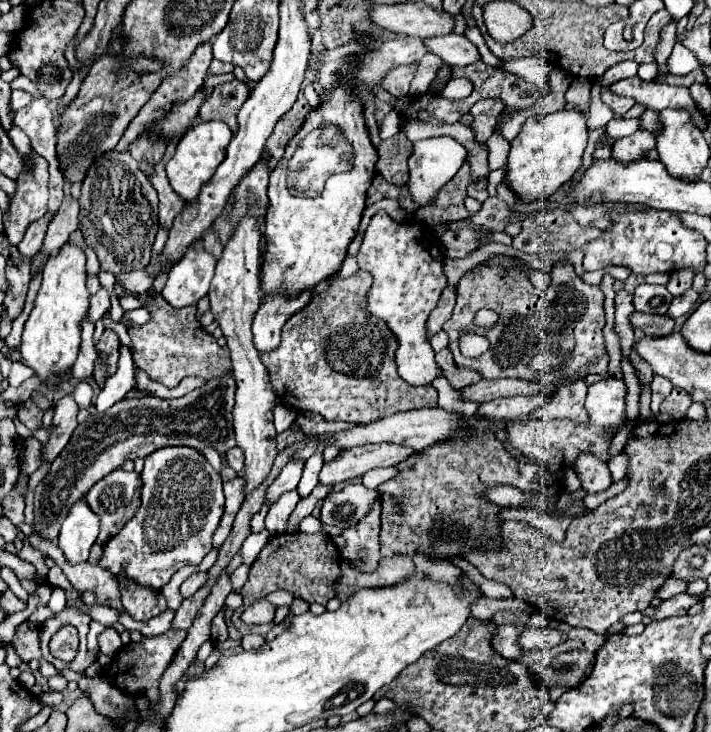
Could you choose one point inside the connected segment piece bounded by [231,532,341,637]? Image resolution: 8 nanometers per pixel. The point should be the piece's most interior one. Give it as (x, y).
(307, 565)

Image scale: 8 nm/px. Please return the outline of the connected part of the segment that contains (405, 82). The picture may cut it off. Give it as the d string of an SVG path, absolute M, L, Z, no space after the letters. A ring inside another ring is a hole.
M415 62L407 64L407 66L399 66L399 68L395 68L395 70L391 70L387 74L387 78L383 80L383 88L389 90L395 98L405 96L409 92L409 84L411 84L415 72L417 72L417 64Z

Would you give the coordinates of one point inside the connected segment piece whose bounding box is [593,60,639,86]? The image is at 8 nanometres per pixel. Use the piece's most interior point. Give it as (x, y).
(626, 69)

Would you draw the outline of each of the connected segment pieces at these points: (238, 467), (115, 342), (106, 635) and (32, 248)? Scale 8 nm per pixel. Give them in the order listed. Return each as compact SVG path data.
M237 446L225 452L225 460L227 460L227 464L229 464L237 474L243 470L243 452L241 452Z
M105 330L99 344L97 344L97 350L103 356L107 356L109 364L113 364L113 368L109 368L109 374L113 374L117 368L117 360L119 360L119 338L117 338L117 334L113 330Z
M107 627L99 635L98 642L100 651L109 657L114 657L124 646L118 632L112 627Z
M47 212L41 220L35 220L35 222L27 228L23 242L19 244L19 252L21 252L23 256L33 258L33 256L39 252L41 242L43 242L45 232L47 232L47 224L49 224L49 220L51 220L51 218L53 218L53 214L51 214L51 212Z

